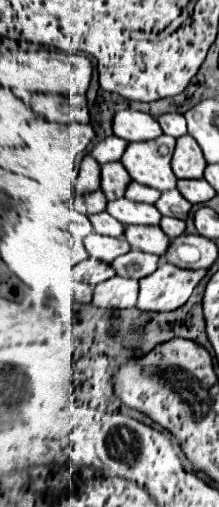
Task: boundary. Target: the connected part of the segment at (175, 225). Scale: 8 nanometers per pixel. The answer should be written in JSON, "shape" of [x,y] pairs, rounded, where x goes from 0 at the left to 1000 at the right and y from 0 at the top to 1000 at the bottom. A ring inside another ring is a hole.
{"shape":[[[740,428],[731,448],[749,452],[749,460],[767,467],[822,467],[849,456],[849,440],[831,432],[795,432],[795,428]]]}

